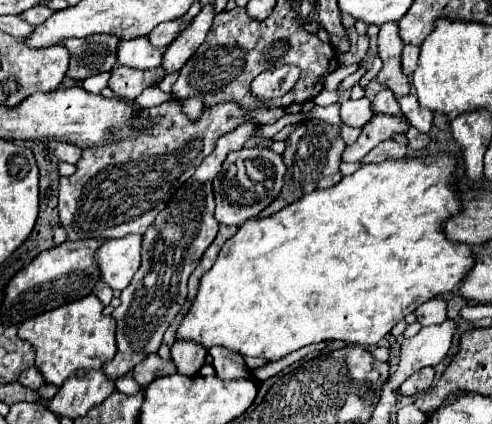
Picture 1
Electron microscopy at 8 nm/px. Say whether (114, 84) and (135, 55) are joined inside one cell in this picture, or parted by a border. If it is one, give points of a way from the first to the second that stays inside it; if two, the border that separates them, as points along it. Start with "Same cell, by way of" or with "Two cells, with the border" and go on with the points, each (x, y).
Two cells, with the border (117, 66), (128, 66), (129, 68), (139, 69), (142, 71), (148, 69), (155, 69), (156, 67), (161, 66)

